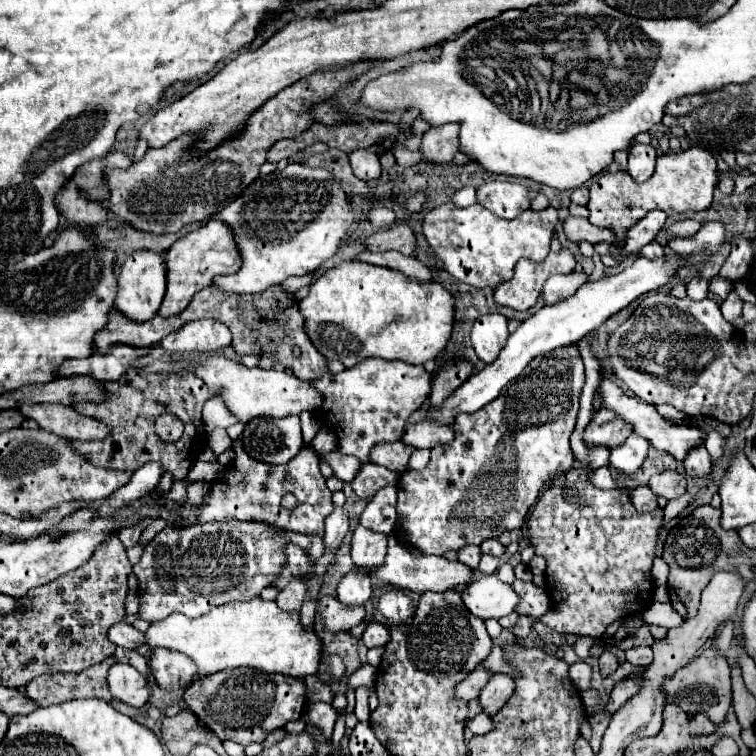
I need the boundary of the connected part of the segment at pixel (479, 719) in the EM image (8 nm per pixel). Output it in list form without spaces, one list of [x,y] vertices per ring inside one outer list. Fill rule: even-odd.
[[[481,712],[479,716],[467,720],[467,728],[473,732],[473,734],[487,734],[495,724],[491,722],[491,716],[487,716],[485,712]]]

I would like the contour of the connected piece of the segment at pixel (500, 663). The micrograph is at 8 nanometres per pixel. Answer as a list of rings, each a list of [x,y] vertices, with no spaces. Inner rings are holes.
[[[493,647],[488,657],[480,665],[484,665],[485,668],[492,672],[506,674],[514,678],[519,672],[506,663],[505,659],[507,659],[507,655],[502,652],[502,649]]]

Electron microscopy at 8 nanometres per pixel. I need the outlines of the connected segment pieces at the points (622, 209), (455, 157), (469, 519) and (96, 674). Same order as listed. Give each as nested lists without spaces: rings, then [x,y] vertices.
[[[691,146],[687,150],[681,150],[681,152],[671,152],[671,154],[661,154],[656,160],[655,174],[643,182],[643,184],[637,184],[627,172],[605,172],[603,176],[599,176],[593,184],[591,184],[591,200],[587,204],[591,216],[589,216],[589,222],[595,224],[595,226],[601,226],[601,228],[611,228],[613,234],[615,234],[615,240],[611,242],[611,256],[617,260],[617,262],[623,262],[631,252],[623,252],[623,246],[625,246],[625,240],[627,240],[627,232],[629,228],[639,222],[649,210],[663,210],[665,214],[669,216],[681,216],[689,210],[693,212],[701,212],[701,210],[707,210],[711,206],[711,200],[713,200],[713,190],[715,190],[715,184],[717,184],[717,160],[707,152],[703,150],[701,146]]]
[[[433,126],[423,134],[421,152],[425,160],[445,166],[461,166],[467,164],[471,158],[459,150],[459,126]]]
[[[569,344],[563,346],[559,350],[551,350],[551,354],[533,358],[531,364],[527,364],[527,368],[519,374],[519,378],[515,378],[515,382],[509,382],[509,386],[505,386],[505,390],[501,392],[499,398],[495,398],[493,402],[489,402],[487,406],[483,406],[481,410],[477,410],[475,414],[459,414],[453,422],[455,426],[455,438],[453,442],[449,442],[447,446],[437,446],[431,450],[431,460],[423,470],[409,470],[405,472],[399,482],[397,482],[397,522],[395,522],[395,536],[399,540],[403,540],[407,546],[417,546],[423,554],[445,554],[449,550],[459,550],[467,544],[481,544],[487,538],[497,538],[503,532],[521,528],[525,522],[525,516],[529,512],[529,506],[533,506],[539,498],[539,492],[543,490],[545,482],[551,482],[555,478],[555,474],[567,472],[573,464],[573,452],[569,446],[569,436],[575,428],[575,420],[577,420],[577,412],[579,412],[579,396],[581,396],[581,388],[585,384],[585,370],[583,370],[583,360],[579,354],[577,344]]]
[[[111,656],[103,660],[101,664],[95,664],[79,674],[43,674],[39,678],[33,678],[27,684],[25,692],[29,698],[37,700],[39,706],[53,706],[53,704],[61,704],[73,698],[95,696],[95,698],[109,702],[113,708],[133,718],[133,708],[123,702],[115,702],[111,698],[111,692],[107,690],[107,670],[115,662],[117,660]]]

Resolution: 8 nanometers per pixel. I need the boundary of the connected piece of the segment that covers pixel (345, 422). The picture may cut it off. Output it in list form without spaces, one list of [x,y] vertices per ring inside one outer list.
[[[369,358],[341,374],[325,374],[311,382],[325,398],[315,416],[337,434],[337,448],[341,454],[351,454],[361,462],[369,462],[369,452],[375,444],[395,442],[403,436],[407,418],[419,410],[431,394],[431,380],[433,374],[423,366]]]

